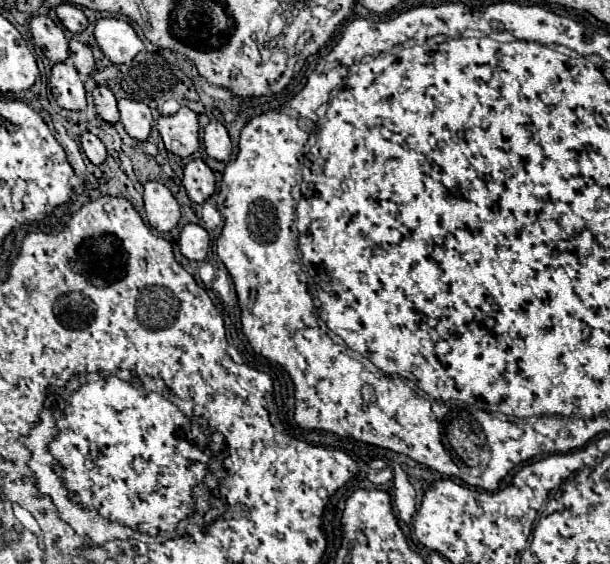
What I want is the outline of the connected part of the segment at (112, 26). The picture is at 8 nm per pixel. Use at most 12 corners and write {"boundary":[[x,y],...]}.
{"boundary":[[122,18],[98,20],[94,38],[112,64],[128,64],[144,44]]}

